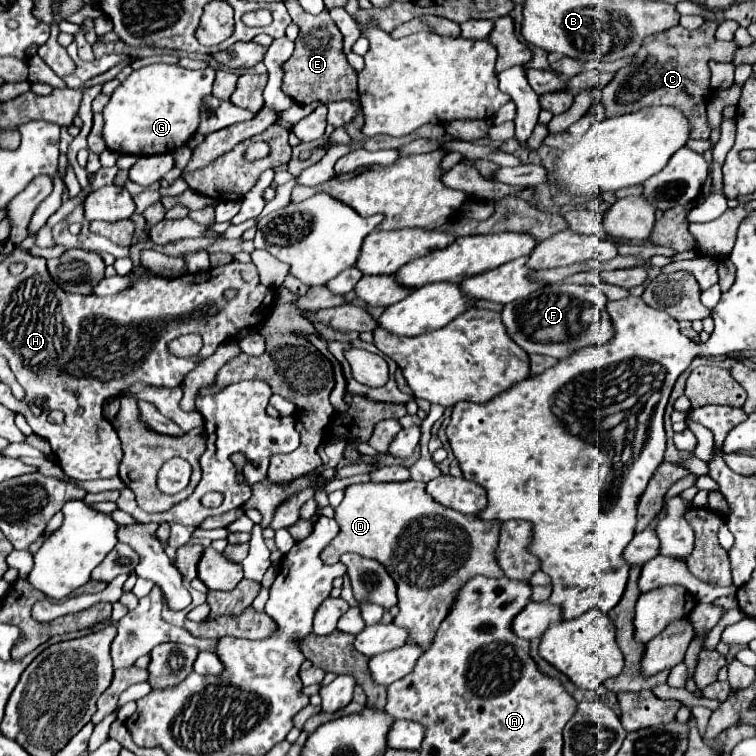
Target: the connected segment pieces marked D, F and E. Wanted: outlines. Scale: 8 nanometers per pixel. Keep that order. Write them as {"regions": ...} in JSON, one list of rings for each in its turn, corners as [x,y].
{"regions":[[[[364,482],[352,484],[344,490],[344,500],[336,508],[336,522],[340,534],[334,542],[320,554],[326,564],[334,564],[342,554],[356,552],[366,558],[374,558],[398,584],[398,608],[400,614],[394,618],[396,626],[408,628],[408,640],[418,646],[430,646],[440,622],[448,616],[452,604],[456,602],[456,592],[474,576],[502,578],[504,572],[496,560],[500,520],[480,520],[474,516],[460,514],[452,508],[436,502],[428,492],[424,482]]],[[[546,284],[544,288],[528,294],[526,298],[520,298],[516,302],[510,302],[502,308],[502,324],[506,326],[508,336],[528,354],[546,354],[552,358],[566,358],[568,354],[590,346],[590,344],[602,344],[612,338],[612,324],[608,322],[606,314],[606,296],[596,286],[576,286],[576,284]]],[[[286,2],[286,8],[298,24],[300,34],[296,38],[296,48],[294,54],[288,58],[284,64],[284,82],[282,90],[294,98],[298,104],[310,104],[310,102],[340,102],[340,100],[350,100],[352,104],[360,106],[360,96],[356,90],[356,70],[350,68],[346,54],[342,50],[342,34],[334,26],[328,6],[326,12],[320,12],[318,16],[308,14],[302,10],[298,2]]]]}

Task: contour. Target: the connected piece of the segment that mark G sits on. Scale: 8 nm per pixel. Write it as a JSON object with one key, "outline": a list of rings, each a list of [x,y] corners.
{"outline":[[[150,64],[134,70],[104,108],[104,140],[112,152],[152,156],[184,146],[200,126],[204,98],[212,92],[214,68],[186,70],[178,64]]]}

